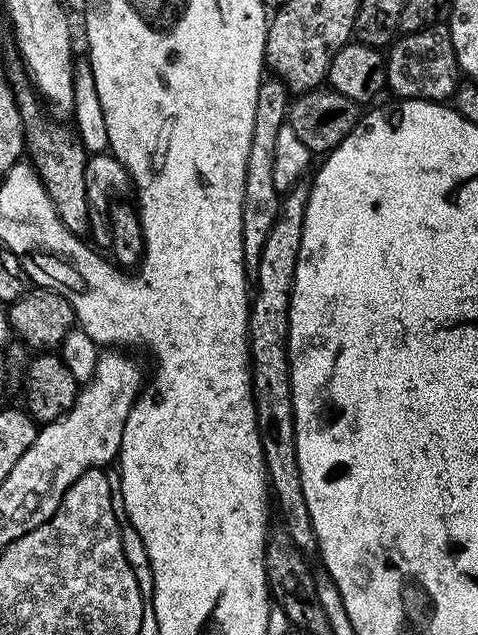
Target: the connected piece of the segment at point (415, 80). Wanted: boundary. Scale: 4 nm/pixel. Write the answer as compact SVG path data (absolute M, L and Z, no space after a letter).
M434 24L395 37L385 54L385 85L388 93L397 94L393 96L401 100L421 98L444 103L452 99L459 85L459 67L448 25Z

